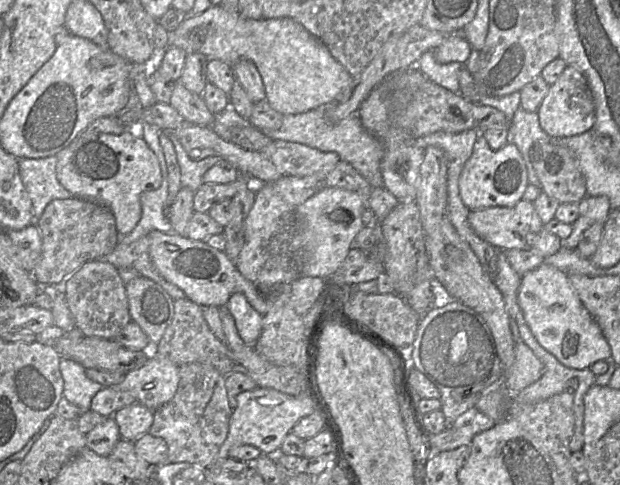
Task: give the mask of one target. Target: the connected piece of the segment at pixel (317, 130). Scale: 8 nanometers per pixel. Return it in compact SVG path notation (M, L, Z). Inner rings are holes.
M326 104L306 113L284 115L282 125L279 129L262 130L262 133L272 140L296 142L322 152L334 152L340 157L341 161L352 165L373 188L383 187L380 168L384 155L382 143L363 128L357 113L353 113L336 124L327 122L324 116L325 110L334 105Z

